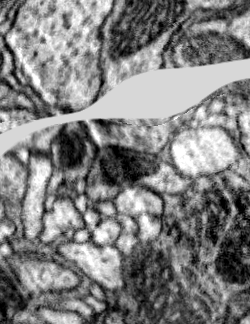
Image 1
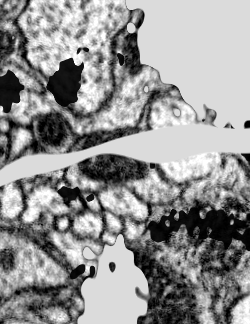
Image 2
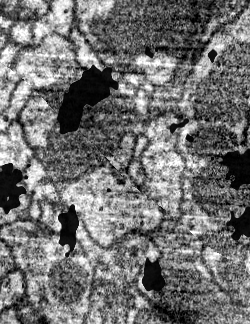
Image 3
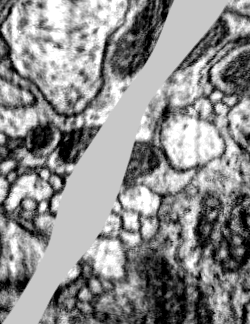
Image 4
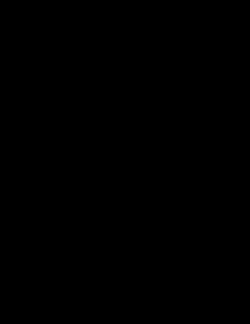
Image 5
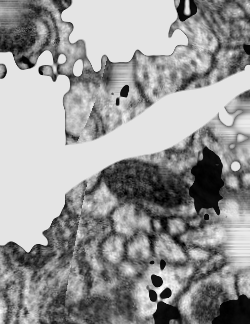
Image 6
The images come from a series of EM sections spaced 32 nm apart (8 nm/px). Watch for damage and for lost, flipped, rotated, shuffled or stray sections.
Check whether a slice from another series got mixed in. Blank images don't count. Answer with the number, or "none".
3

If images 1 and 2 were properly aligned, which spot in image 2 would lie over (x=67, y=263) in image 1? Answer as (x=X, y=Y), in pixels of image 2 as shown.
(x=49, y=252)

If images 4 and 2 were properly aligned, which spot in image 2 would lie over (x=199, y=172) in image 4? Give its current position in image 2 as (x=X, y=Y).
(x=195, y=185)

